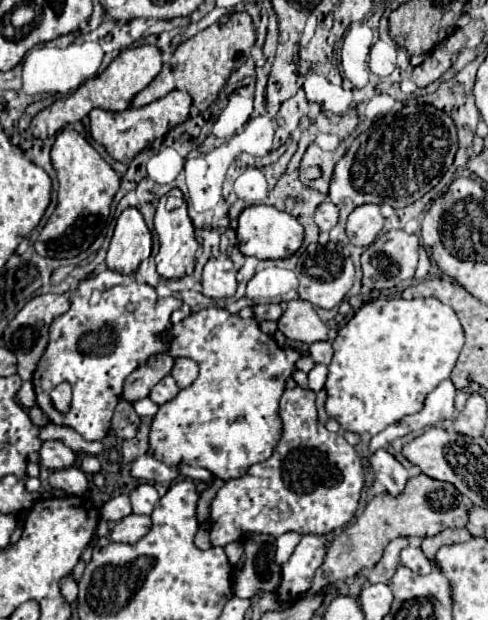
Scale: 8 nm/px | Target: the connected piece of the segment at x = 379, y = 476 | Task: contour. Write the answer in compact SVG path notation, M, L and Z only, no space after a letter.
M379 449L369 459L375 479L387 489L389 495L401 495L405 489L405 483L409 479L407 469L385 449Z

